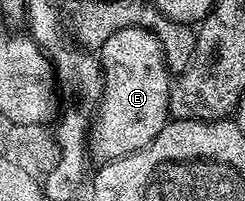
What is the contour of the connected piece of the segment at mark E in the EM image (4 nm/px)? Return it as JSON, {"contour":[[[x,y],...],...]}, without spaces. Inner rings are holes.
{"contour":[[[127,28],[118,30],[118,34],[110,34],[110,38],[106,38],[106,42],[98,50],[98,59],[100,69],[104,72],[104,93],[88,133],[88,151],[93,161],[107,162],[145,148],[147,144],[154,142],[154,138],[158,138],[160,131],[168,125],[170,73],[164,63],[162,42],[154,34],[150,34],[150,30],[141,28]]]}

